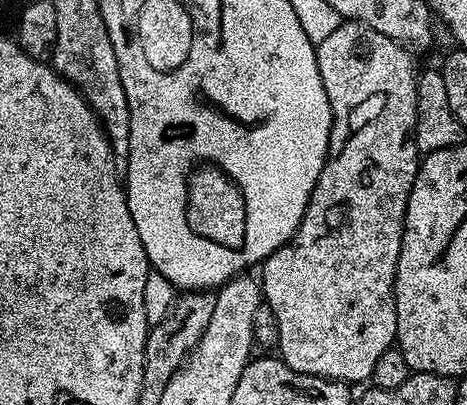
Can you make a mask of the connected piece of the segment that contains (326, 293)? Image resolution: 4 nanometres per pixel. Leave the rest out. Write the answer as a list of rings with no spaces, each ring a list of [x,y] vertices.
[[[356,21],[342,22],[339,29],[335,29],[335,33],[331,33],[331,37],[327,37],[327,41],[316,44],[317,60],[319,61],[319,77],[323,77],[323,89],[327,89],[327,101],[331,105],[331,113],[333,114],[333,128],[331,129],[331,137],[329,138],[329,158],[326,159],[323,165],[323,173],[319,173],[319,181],[315,185],[315,189],[311,193],[311,201],[305,210],[303,221],[299,225],[296,235],[284,243],[274,255],[270,255],[264,263],[260,264],[259,282],[261,284],[261,293],[264,302],[275,313],[275,321],[279,321],[279,341],[277,342],[276,350],[279,352],[279,358],[284,361],[291,369],[295,369],[304,375],[318,375],[320,379],[335,379],[339,383],[348,383],[356,385],[364,381],[372,380],[373,370],[379,361],[379,357],[383,357],[383,353],[388,347],[394,346],[397,338],[397,302],[395,301],[395,293],[393,286],[395,285],[395,273],[397,272],[397,262],[399,261],[399,253],[401,252],[401,234],[405,228],[405,210],[407,209],[407,201],[411,197],[411,189],[415,185],[415,177],[417,176],[417,168],[419,166],[419,152],[417,150],[417,141],[415,132],[417,129],[417,76],[419,74],[419,66],[413,60],[414,52],[410,50],[404,43],[397,43],[391,37],[383,37],[383,33],[378,31],[370,31],[363,23]]]

